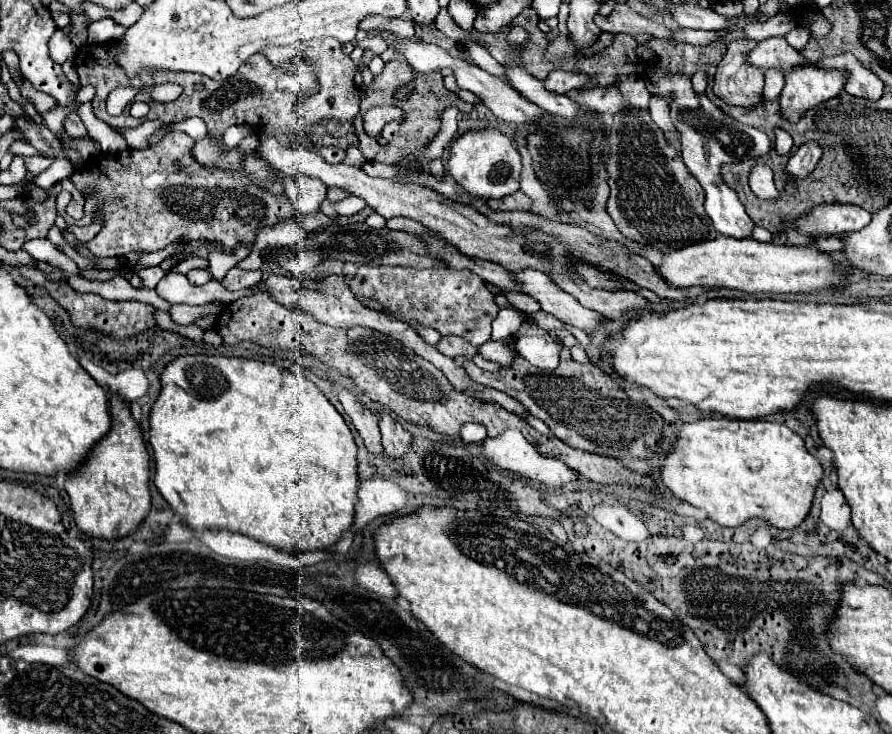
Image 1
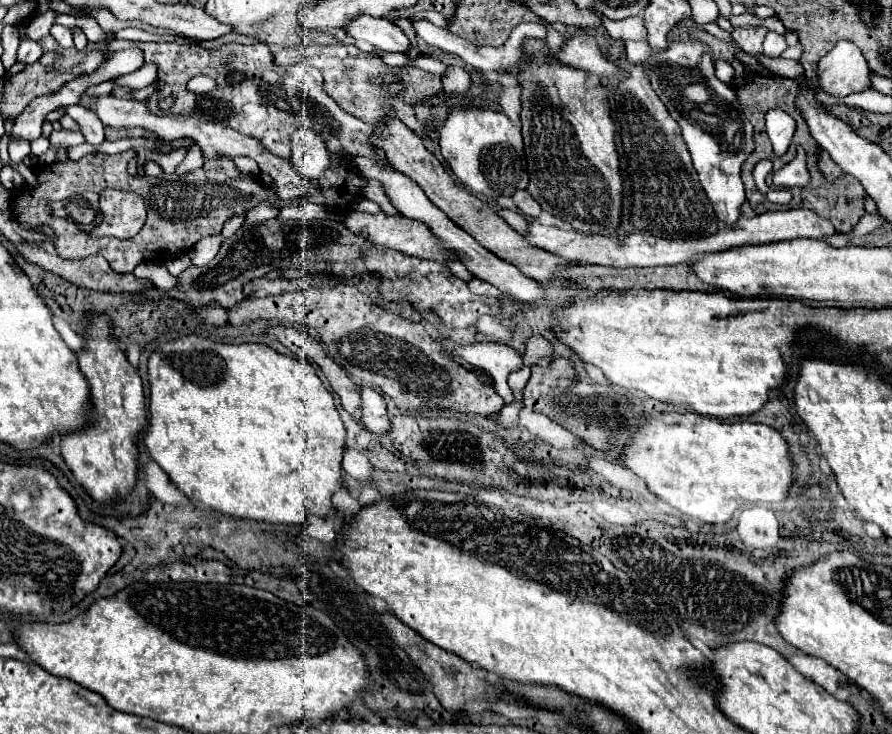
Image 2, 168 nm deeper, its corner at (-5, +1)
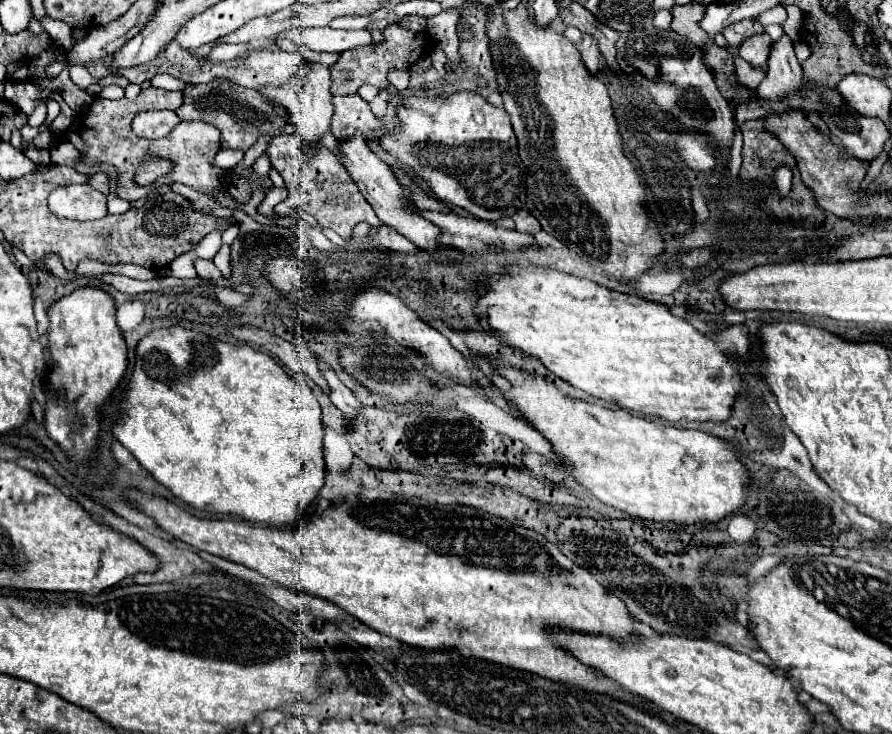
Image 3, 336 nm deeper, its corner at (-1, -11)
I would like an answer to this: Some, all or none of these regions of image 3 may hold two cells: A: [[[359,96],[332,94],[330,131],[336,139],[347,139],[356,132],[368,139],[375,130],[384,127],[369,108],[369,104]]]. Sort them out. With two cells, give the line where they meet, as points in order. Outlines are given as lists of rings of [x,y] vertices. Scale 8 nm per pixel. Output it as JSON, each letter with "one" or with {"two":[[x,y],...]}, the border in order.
{"A":"one"}

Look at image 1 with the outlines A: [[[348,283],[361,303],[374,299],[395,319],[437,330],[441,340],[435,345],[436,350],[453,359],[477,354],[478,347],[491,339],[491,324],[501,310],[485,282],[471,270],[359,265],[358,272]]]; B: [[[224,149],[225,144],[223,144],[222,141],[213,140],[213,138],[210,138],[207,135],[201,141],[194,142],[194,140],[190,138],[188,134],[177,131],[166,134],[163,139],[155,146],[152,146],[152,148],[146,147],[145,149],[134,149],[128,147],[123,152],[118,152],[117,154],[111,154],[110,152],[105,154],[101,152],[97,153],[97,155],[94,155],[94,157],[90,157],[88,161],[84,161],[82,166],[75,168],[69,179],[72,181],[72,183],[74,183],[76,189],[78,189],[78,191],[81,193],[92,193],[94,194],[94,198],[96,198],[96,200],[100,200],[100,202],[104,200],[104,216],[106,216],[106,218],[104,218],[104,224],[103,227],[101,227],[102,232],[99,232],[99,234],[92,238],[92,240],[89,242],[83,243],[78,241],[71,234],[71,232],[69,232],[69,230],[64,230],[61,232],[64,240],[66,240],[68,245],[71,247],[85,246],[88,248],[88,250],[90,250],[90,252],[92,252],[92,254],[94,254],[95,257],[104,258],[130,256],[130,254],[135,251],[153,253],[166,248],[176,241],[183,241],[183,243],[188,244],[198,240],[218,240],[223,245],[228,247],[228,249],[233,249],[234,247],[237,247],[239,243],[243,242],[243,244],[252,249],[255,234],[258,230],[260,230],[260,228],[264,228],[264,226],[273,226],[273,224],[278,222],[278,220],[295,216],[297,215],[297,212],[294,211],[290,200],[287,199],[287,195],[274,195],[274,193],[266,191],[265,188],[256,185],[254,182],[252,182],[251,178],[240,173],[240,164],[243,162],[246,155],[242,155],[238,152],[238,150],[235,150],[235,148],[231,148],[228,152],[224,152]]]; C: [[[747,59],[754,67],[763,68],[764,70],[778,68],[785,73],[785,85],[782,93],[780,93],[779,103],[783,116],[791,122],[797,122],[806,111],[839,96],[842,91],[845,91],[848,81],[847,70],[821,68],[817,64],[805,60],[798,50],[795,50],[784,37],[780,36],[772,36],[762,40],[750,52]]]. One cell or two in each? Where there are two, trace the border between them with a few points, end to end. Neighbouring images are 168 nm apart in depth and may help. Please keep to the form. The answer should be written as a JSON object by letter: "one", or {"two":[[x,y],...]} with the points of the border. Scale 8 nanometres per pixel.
{"A":{"two":[[441,337],[449,334],[458,335],[476,349]]},"B":{"two":[[195,142],[192,153],[200,163],[238,170]]},"C":{"two":[[811,63],[798,64],[784,72]]}}

